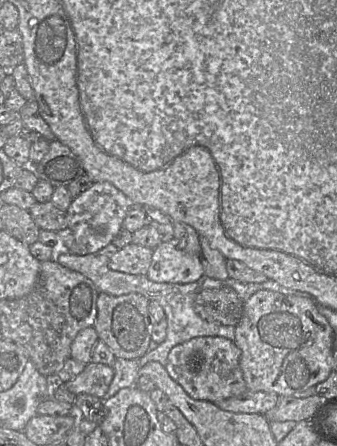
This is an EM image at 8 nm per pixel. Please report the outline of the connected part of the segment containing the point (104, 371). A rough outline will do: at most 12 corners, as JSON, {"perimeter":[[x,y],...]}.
{"perimeter":[[88,363],[65,387],[102,398],[113,379],[111,365]]}

